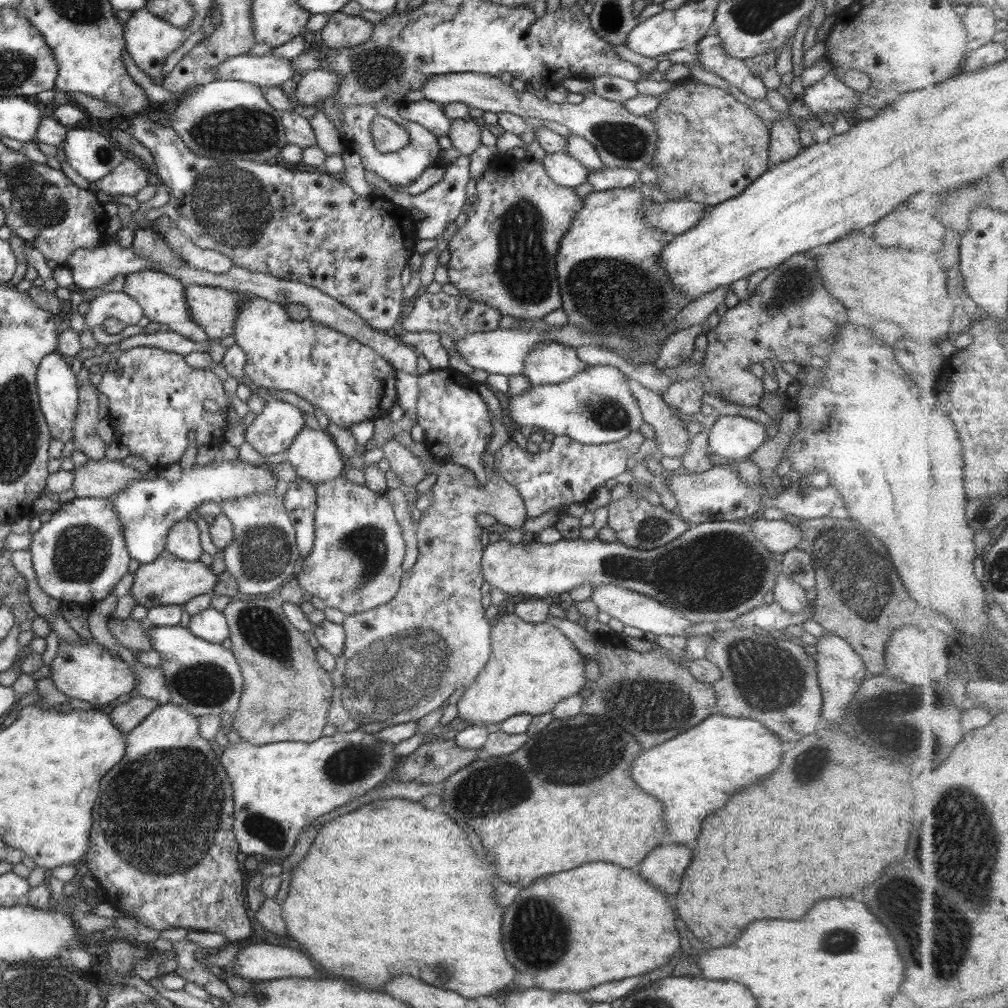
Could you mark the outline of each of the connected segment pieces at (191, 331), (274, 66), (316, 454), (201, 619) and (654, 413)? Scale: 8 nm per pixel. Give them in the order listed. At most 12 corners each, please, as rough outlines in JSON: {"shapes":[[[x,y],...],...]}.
{"shapes":[[[151,269],[124,276],[123,293],[151,323],[188,340],[207,336],[184,286]],[[267,52],[232,56],[214,79],[261,88],[278,86],[297,72],[292,60]],[[301,428],[285,457],[314,485],[342,476],[325,431]],[[221,610],[191,615],[186,629],[201,640],[220,644],[228,637]],[[627,378],[642,420],[656,432],[657,454],[681,459],[690,438],[653,393]]]}

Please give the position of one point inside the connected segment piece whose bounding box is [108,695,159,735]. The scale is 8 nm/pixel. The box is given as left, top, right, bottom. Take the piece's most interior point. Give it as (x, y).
(125, 716)

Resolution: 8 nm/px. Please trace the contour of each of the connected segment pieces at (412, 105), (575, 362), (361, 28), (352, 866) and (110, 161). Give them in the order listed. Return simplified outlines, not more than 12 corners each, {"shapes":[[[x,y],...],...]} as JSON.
{"shapes":[[[427,100],[398,104],[401,118],[445,136],[450,120]],[[539,342],[521,375],[537,386],[559,384],[588,366],[575,350]],[[340,10],[319,32],[327,48],[352,47],[372,33],[372,24]],[[401,798],[325,821],[287,934],[319,966],[487,996],[492,858]],[[68,128],[67,164],[89,183],[124,159],[110,138]]]}

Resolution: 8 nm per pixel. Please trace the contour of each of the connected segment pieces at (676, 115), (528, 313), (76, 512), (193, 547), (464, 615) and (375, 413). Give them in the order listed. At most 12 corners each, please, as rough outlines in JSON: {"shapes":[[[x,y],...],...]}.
{"shapes":[[[689,77],[646,114],[668,201],[714,207],[768,169],[769,125]],[[490,162],[446,246],[460,295],[518,322],[561,307],[581,208],[542,163]],[[109,498],[59,503],[28,550],[39,588],[83,608],[130,559]],[[187,518],[168,530],[164,550],[185,562],[202,550],[196,524]],[[429,454],[417,558],[344,615],[339,732],[417,721],[488,662],[476,514],[522,498]],[[248,294],[232,337],[256,387],[348,429],[396,402],[376,352]]]}

